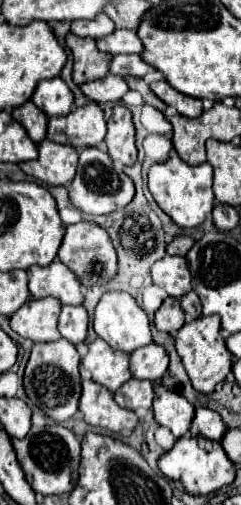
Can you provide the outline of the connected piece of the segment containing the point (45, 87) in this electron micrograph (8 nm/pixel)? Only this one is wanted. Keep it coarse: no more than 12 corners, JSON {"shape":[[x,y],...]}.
{"shape":[[59,76],[31,100],[47,116],[67,116],[73,94]]}

